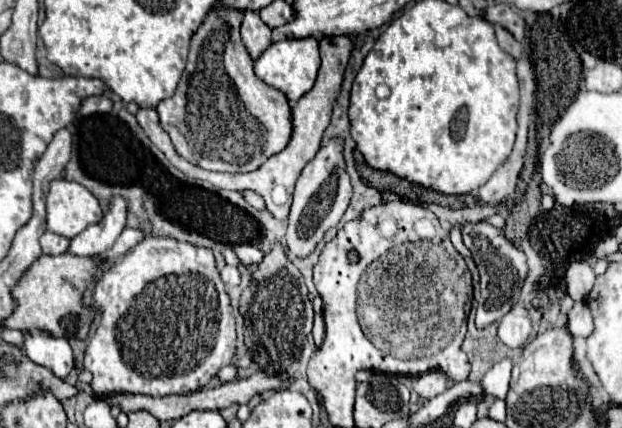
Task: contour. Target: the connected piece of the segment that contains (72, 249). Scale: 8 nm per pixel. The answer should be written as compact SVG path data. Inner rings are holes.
M114 197L110 201L110 209L98 225L86 227L82 233L70 239L68 253L78 257L98 257L108 251L114 241L120 237L126 223L126 201L122 197Z

